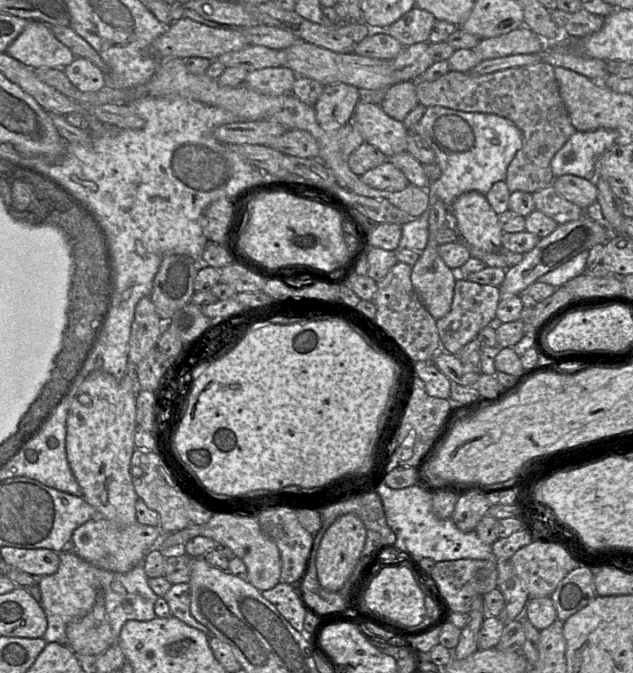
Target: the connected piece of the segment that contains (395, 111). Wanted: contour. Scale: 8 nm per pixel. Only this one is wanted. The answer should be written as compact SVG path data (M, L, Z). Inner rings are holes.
M407 81L387 88L380 107L391 118L403 122L418 104L416 82Z

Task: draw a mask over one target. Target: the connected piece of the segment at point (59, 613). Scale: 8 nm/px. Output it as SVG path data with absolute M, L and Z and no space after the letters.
M67 543L64 550L56 553L59 555L60 565L54 574L34 577L34 583L31 585L17 586L23 587L23 589L40 604L45 612L47 617L47 629L42 638L46 643L56 642L61 645L68 645L68 638L66 636L67 624L87 615L99 600L100 596L104 599L105 609L115 639L120 637L122 627L128 620L150 621L156 618L157 615L154 606L159 596L149 586L149 577L145 572L143 561L127 573L118 573L100 569L86 562L72 550L71 543Z

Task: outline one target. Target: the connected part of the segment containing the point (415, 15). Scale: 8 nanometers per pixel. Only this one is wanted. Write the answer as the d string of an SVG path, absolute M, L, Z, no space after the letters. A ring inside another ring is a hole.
M415 6L385 31L403 47L408 47L428 42L435 21L436 19L431 13Z

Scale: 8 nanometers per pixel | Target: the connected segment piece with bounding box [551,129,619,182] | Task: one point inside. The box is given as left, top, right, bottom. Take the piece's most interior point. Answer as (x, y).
(587, 146)

